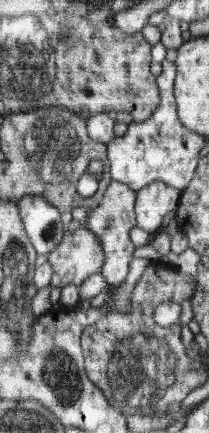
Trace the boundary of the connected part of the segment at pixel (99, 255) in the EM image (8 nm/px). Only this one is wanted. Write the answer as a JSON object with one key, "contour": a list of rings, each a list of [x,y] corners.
{"contour":[[[80,227],[72,232],[65,230],[60,244],[47,257],[54,269],[51,286],[63,288],[68,284],[80,286],[89,275],[102,270],[106,253],[98,237]]]}

